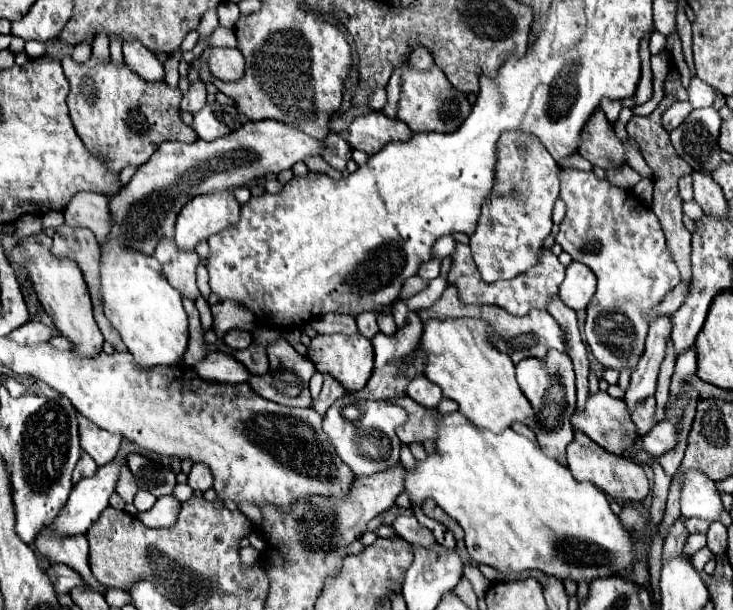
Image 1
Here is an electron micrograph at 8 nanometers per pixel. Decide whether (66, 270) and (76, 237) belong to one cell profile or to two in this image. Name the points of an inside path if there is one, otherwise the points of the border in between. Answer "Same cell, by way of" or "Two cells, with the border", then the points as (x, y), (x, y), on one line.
Two cells, with the border (52, 237), (53, 255), (68, 257), (77, 263), (79, 269), (81, 269), (90, 293), (94, 318), (103, 334), (104, 341)

